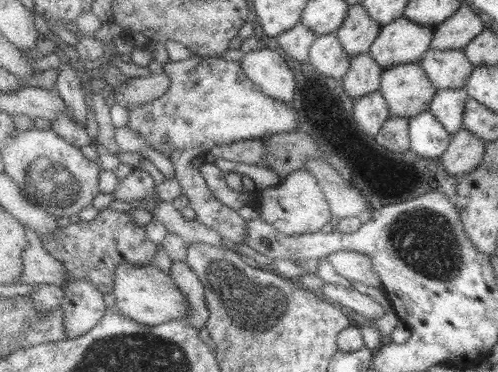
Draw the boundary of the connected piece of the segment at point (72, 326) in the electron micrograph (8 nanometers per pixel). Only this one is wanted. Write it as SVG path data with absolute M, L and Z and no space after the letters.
M85 280L68 282L60 308L64 311L67 339L90 332L102 319L107 306L96 287Z

